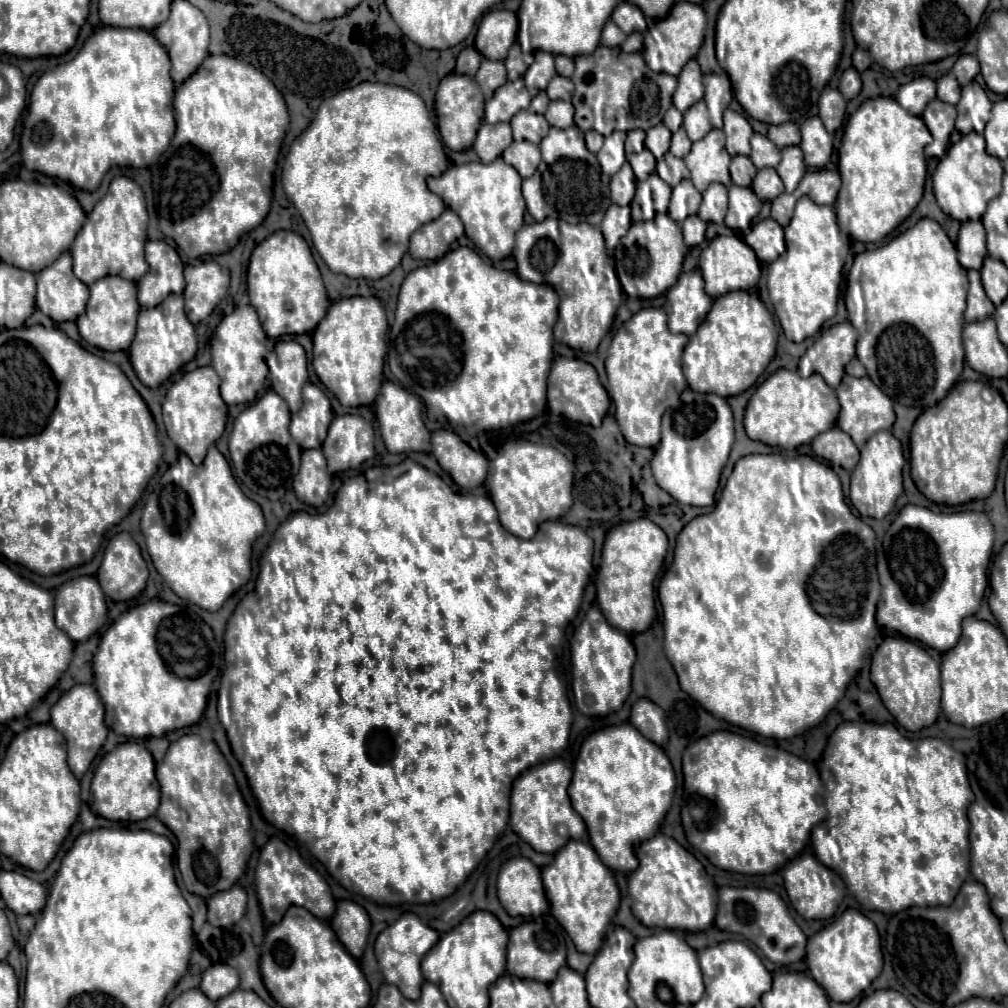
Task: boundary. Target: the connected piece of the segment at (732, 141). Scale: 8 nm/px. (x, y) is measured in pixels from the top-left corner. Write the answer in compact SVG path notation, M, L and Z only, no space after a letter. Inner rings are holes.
M732 109L724 111L724 133L726 133L726 151L736 157L736 155L750 155L750 137L752 137L752 127L748 119Z

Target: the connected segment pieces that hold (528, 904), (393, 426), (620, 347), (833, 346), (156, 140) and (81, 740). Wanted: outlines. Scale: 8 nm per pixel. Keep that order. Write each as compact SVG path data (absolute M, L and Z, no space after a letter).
M526 857L506 861L497 877L497 895L512 917L536 917L548 911L540 869Z
M386 381L376 397L376 419L380 423L380 433L384 445L390 453L408 453L408 451L432 451L430 431L422 421L422 403L401 385Z
M654 307L634 313L614 335L606 359L608 393L614 399L616 421L628 443L652 449L660 443L660 419L688 387L680 363L686 343L688 337L670 333L666 313Z
M844 321L830 327L802 355L798 373L802 377L820 373L830 387L838 387L838 383L844 377L844 367L854 357L856 341L858 341L858 331L852 327L852 323Z
M102 27L72 61L46 71L34 85L20 137L24 167L58 177L84 191L96 191L110 167L150 167L168 149L176 131L172 97L170 59L154 35L142 29Z
M74 685L70 691L66 691L58 703L52 707L52 719L50 719L50 725L56 727L66 743L68 743L68 767L70 771L76 775L76 777L82 777L90 763L94 761L96 753L100 751L100 747L104 745L106 741L106 735L108 735L108 727L104 725L104 707L102 707L102 701L98 697L98 693L94 691L92 685Z

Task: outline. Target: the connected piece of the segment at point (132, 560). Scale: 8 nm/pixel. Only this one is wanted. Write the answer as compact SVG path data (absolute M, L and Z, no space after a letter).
M128 533L110 539L96 577L104 595L112 601L130 601L144 591L148 569L140 547Z

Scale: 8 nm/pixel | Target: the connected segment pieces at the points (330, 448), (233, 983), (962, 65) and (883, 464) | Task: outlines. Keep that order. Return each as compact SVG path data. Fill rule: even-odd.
M360 415L336 417L322 445L328 473L342 473L360 467L374 455L374 429Z
M216 963L204 971L200 989L210 1001L218 1001L238 989L238 971L226 963Z
M962 55L962 57L954 63L952 73L956 75L956 79L958 79L960 85L968 85L968 83L980 73L980 63L978 63L978 59L972 57L972 55Z
M880 431L878 435L872 435L866 441L866 445L860 451L860 461L856 469L852 471L852 481L850 481L850 501L862 517L884 519L894 509L896 499L904 491L902 467L904 467L902 445L890 431Z

